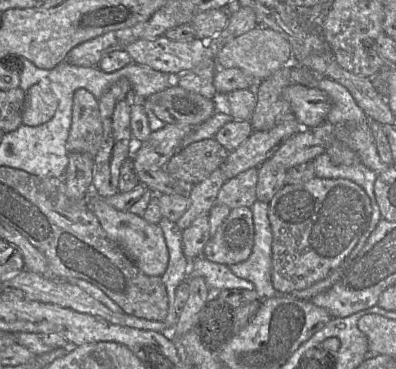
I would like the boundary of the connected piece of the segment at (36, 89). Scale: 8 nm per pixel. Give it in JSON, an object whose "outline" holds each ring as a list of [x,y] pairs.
{"outline":[[[42,80],[25,93],[22,124],[39,126],[51,120],[58,107],[58,99],[53,92],[52,83]]]}

